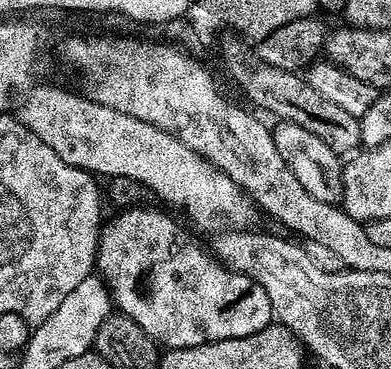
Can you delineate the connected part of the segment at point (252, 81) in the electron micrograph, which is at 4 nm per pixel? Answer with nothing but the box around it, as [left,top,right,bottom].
[219,33,361,156]

